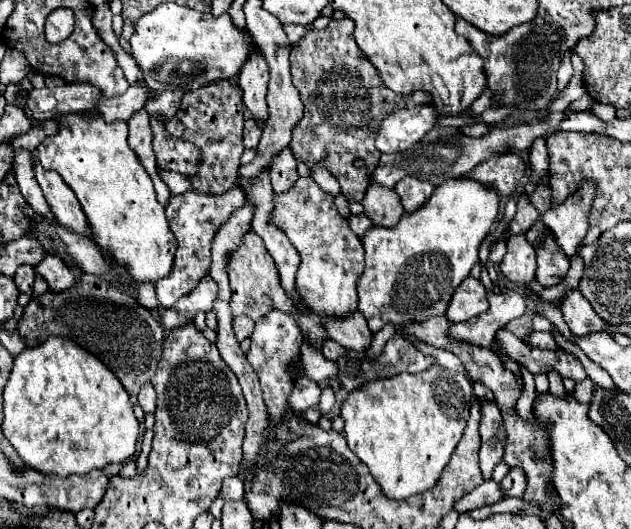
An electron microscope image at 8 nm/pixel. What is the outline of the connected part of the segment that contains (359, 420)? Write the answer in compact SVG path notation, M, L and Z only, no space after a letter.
M432 365L426 371L412 375L400 373L390 379L374 381L362 389L352 391L340 405L340 417L344 419L344 435L348 447L368 465L372 477L390 499L408 499L416 493L432 489L450 461L454 447L458 445L468 421L472 405L472 383L464 375L456 375L450 369Z

